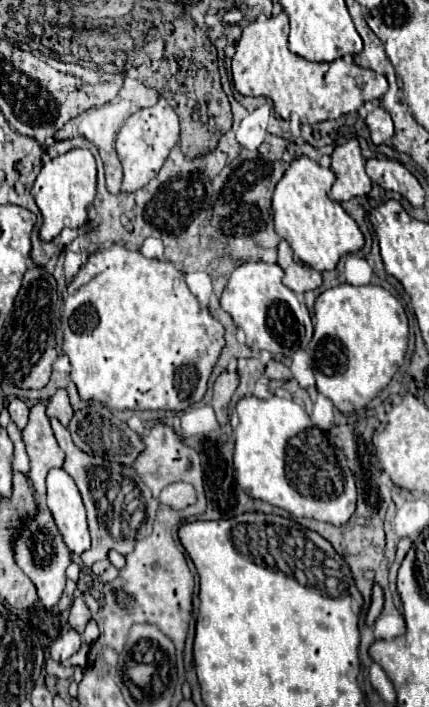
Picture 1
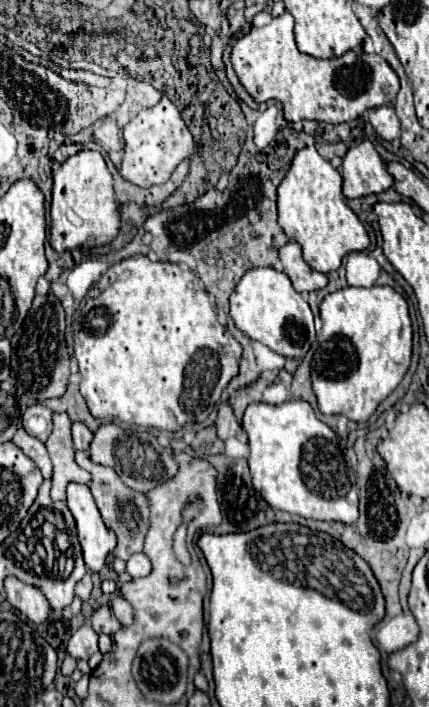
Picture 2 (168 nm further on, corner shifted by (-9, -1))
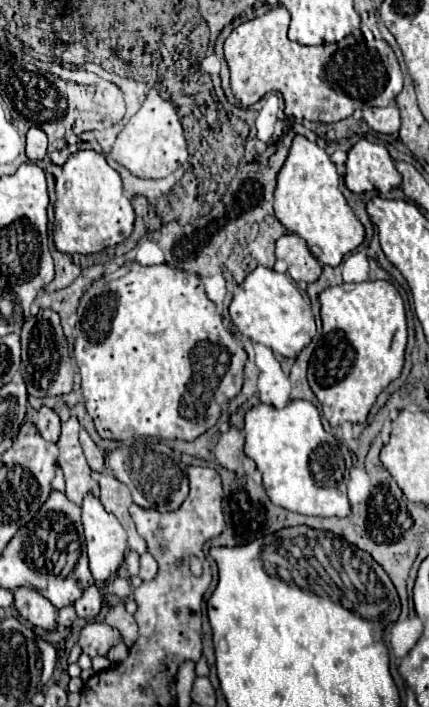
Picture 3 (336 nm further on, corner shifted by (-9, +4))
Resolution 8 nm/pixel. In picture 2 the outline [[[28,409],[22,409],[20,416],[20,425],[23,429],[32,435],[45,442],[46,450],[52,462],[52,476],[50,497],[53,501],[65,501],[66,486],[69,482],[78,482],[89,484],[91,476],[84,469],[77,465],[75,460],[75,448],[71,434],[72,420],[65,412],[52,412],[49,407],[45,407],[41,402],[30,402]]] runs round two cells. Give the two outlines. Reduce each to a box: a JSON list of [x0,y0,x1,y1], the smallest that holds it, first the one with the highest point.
[[20,402,52,442],[45,412,91,501]]

